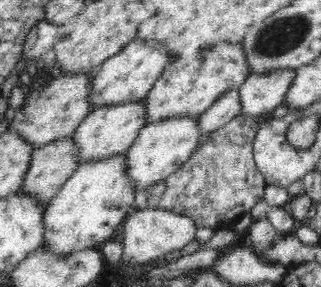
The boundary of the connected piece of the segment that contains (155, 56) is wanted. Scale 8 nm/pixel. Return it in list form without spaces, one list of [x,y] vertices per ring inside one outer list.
[[[138,39],[127,43],[116,55],[106,59],[96,69],[93,83],[90,83],[89,99],[92,109],[145,99],[160,73],[164,71],[166,63],[170,63],[170,59],[160,45],[140,43]]]

